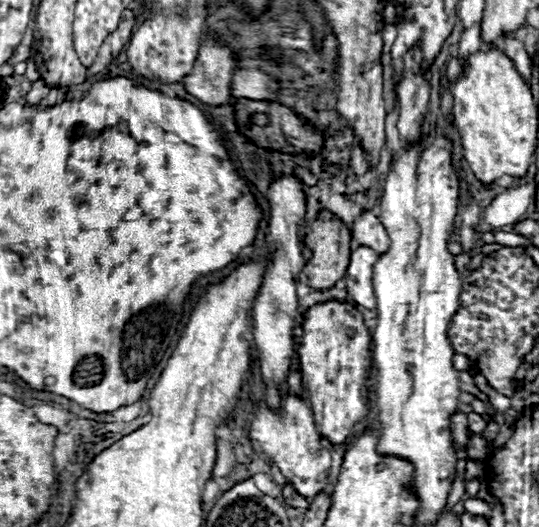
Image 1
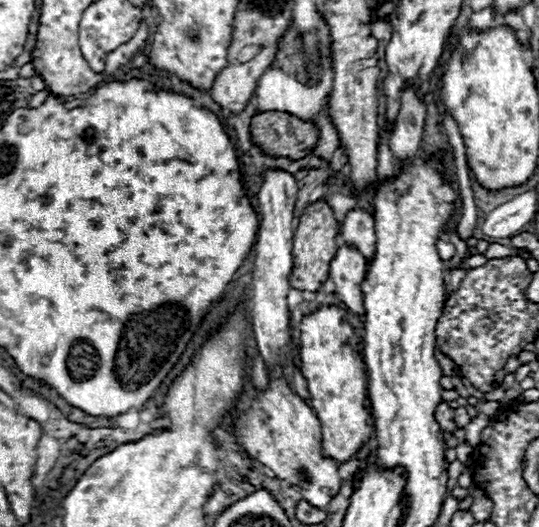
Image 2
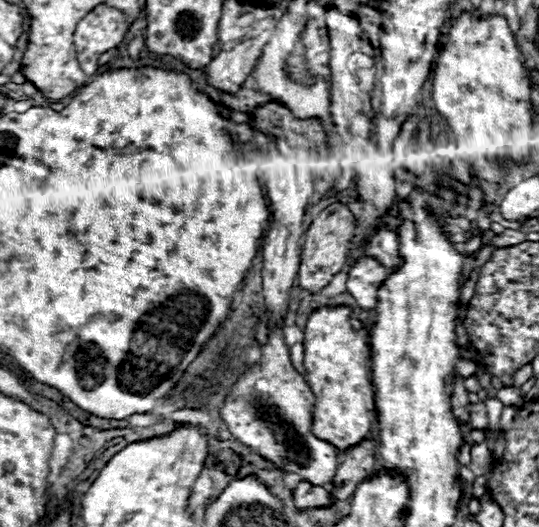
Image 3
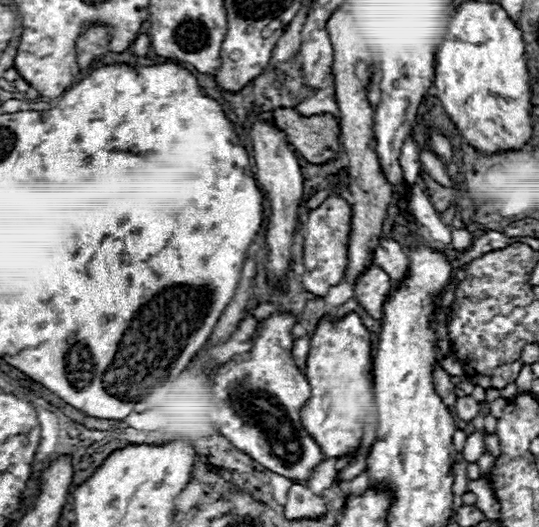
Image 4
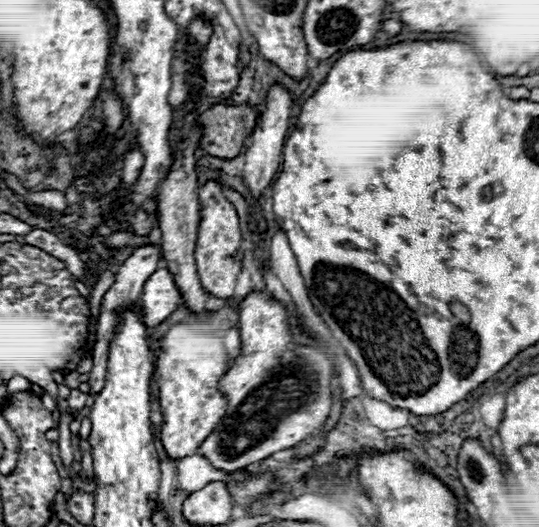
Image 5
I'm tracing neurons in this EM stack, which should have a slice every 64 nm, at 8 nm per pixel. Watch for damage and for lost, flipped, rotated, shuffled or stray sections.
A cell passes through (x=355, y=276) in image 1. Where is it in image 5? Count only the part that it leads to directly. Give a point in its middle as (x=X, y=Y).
(x=158, y=299)

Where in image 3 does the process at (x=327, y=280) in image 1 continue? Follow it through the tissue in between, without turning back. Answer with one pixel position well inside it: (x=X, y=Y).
(x=327, y=250)

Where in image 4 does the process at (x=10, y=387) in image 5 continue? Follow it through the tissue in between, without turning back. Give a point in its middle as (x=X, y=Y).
(x=524, y=381)

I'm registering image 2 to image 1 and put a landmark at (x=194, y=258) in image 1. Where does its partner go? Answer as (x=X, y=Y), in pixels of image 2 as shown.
(x=195, y=279)

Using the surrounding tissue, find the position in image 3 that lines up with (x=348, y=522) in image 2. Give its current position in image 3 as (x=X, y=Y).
(x=350, y=507)

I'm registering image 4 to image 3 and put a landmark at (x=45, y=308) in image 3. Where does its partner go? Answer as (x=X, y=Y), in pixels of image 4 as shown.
(x=38, y=318)

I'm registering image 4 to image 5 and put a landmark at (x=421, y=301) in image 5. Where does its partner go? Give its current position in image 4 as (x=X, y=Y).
(x=118, y=312)

